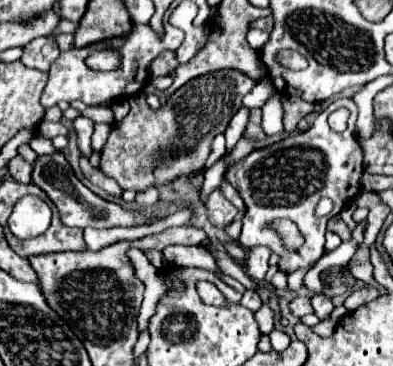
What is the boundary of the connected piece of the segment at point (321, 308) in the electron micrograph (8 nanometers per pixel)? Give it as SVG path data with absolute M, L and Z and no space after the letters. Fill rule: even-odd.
M315 294L311 296L311 304L313 304L313 310L315 314L319 316L319 320L325 320L329 318L331 310L333 310L333 304L331 304L331 298L325 296L325 294Z

